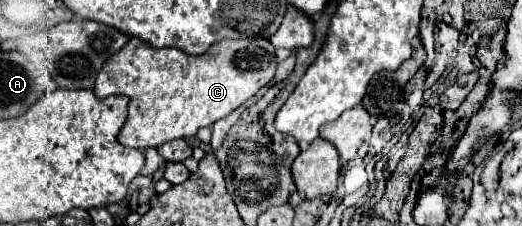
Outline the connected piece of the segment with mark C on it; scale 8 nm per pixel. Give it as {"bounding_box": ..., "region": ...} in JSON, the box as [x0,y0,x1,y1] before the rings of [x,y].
{"bounding_box":[94,38,276,148],"region":[[[130,38],[128,44],[110,56],[100,70],[100,76],[94,84],[96,98],[106,98],[110,94],[124,94],[130,98],[130,112],[124,128],[118,134],[118,142],[128,148],[156,148],[164,142],[176,138],[192,138],[198,128],[212,126],[216,120],[228,116],[234,108],[244,104],[254,96],[262,86],[274,78],[276,54],[274,46],[266,38],[238,38],[238,40],[220,40],[200,56],[188,56],[178,48],[152,48],[140,38]]]}

